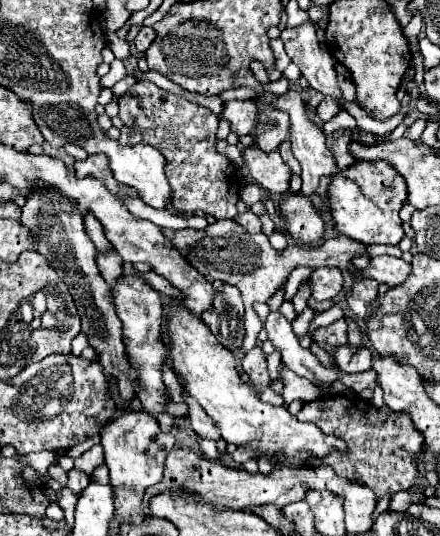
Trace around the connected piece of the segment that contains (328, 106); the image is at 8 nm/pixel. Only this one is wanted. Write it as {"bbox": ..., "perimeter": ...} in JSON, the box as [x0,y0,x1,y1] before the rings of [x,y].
{"bbox":[317,96,341,122],"perimeter":[[[325,96],[323,102],[317,106],[317,116],[319,116],[323,122],[327,122],[327,120],[331,120],[333,116],[337,116],[339,110],[341,110],[341,108],[339,108],[337,100],[335,100],[333,96]]]}

